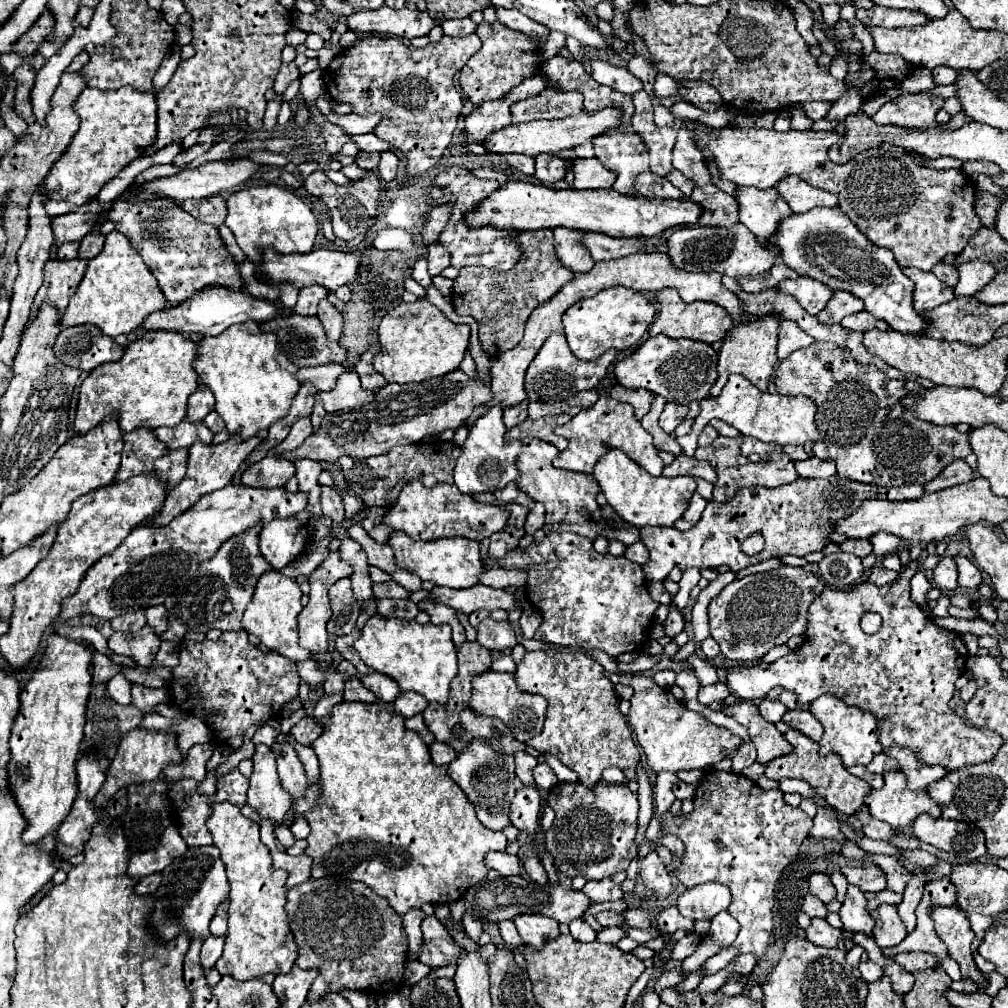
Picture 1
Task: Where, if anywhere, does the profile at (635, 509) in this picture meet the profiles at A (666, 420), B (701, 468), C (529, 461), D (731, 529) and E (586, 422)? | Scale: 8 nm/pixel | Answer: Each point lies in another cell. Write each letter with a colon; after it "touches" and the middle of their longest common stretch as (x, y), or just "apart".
A: apart
B: touches (678, 476)
C: touches (596, 481)
D: touches (656, 525)
E: touches (629, 458)

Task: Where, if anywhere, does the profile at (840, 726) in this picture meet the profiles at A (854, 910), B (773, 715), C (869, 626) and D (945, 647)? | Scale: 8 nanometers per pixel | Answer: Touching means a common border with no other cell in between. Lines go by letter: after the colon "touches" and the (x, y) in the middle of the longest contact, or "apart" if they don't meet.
A: apart
B: apart
C: apart
D: touches (859, 708)

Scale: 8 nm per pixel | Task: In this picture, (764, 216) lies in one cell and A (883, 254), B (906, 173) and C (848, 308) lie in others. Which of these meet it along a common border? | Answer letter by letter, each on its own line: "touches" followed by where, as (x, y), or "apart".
A: touches (775, 232)
B: touches (755, 187)
C: apart

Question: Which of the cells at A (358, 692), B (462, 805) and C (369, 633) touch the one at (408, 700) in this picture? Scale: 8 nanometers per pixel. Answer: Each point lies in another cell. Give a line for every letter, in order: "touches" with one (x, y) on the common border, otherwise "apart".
A: apart
B: touches (397, 712)
C: touches (418, 693)

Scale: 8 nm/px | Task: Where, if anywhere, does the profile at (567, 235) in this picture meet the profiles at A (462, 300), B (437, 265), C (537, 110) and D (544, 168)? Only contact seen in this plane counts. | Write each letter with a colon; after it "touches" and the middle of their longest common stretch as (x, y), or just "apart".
A: touches (557, 257)
B: apart
C: apart
D: apart

